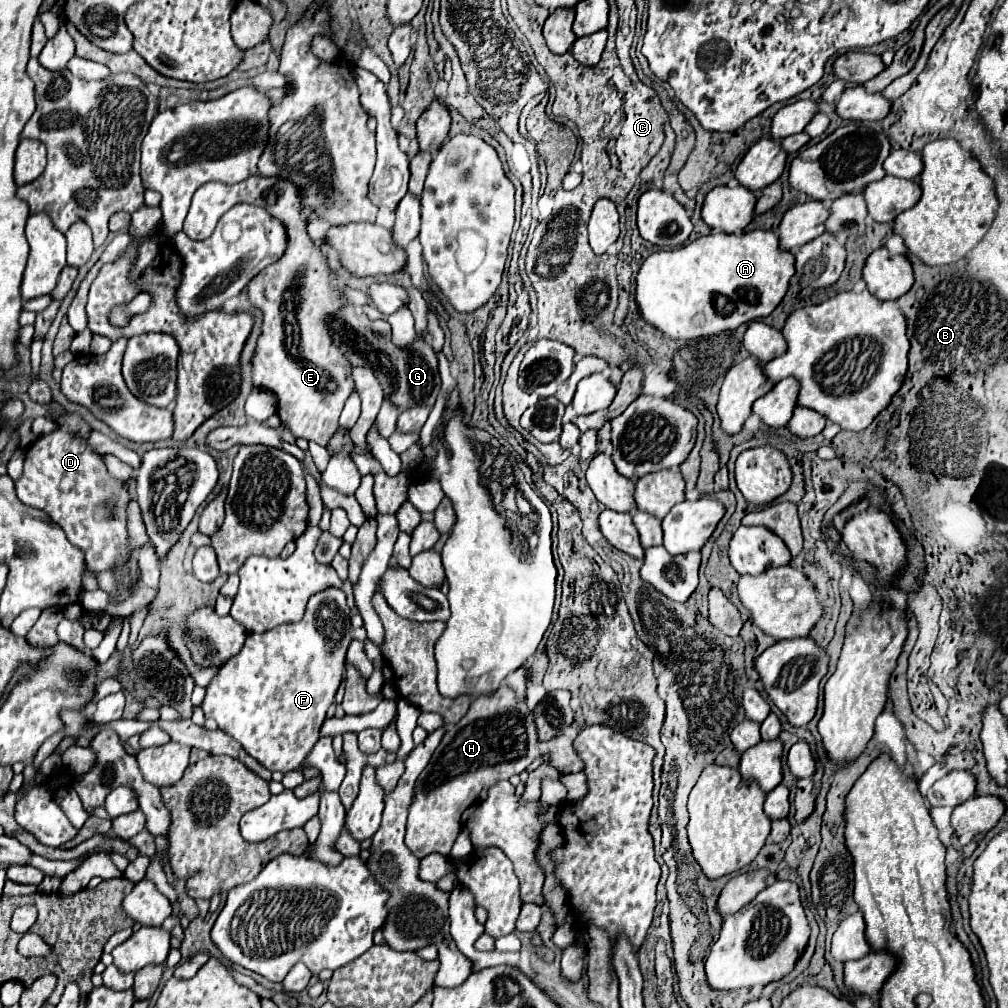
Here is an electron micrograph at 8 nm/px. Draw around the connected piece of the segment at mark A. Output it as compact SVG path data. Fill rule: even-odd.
M750 230L736 234L708 234L680 248L650 254L636 276L636 304L644 322L662 334L670 336L672 340L692 340L736 330L744 322L768 316L784 298L792 276L794 256L780 248L774 232Z

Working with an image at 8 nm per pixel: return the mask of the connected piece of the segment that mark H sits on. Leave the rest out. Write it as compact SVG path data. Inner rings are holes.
M508 686L498 688L490 696L478 696L466 716L450 726L416 780L414 800L408 810L406 846L416 858L430 852L448 854L458 832L462 830L462 812L466 812L478 798L484 786L508 780L512 774L526 770L540 754L548 752L546 744L536 740L536 726L526 702L516 702Z

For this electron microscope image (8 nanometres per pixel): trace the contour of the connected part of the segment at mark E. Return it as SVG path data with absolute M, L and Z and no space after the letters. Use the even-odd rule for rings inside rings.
M250 176L232 186L208 182L194 192L182 230L192 240L206 240L214 232L218 220L234 208L234 204L266 208L274 218L286 224L288 236L282 258L266 266L248 284L248 302L262 312L262 334L258 336L252 356L252 382L278 396L278 416L294 438L314 440L326 446L338 428L344 402L354 390L350 362L346 362L340 348L334 346L324 324L324 316L334 312L334 306L342 306L340 292L330 284L330 270L322 250L306 234L306 218L300 214L298 188L286 180ZM286 292L292 294L292 300L286 298Z

